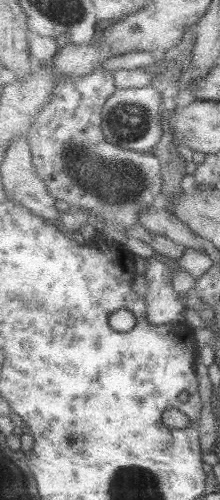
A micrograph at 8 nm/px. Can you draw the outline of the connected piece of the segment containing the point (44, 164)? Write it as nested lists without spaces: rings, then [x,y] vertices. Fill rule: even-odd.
[[[100,68],[80,78],[68,76],[56,86],[56,96],[52,98],[52,103],[44,108],[44,112],[40,113],[35,125],[29,129],[27,137],[33,148],[36,168],[39,175],[48,183],[52,196],[56,197],[56,200],[67,202],[71,208],[98,215],[107,224],[102,235],[125,244],[130,239],[130,229],[141,224],[140,213],[154,207],[156,197],[160,193],[163,194],[165,188],[162,167],[166,161],[152,153],[126,150],[109,142],[103,129],[103,113],[117,88],[114,70]]]

